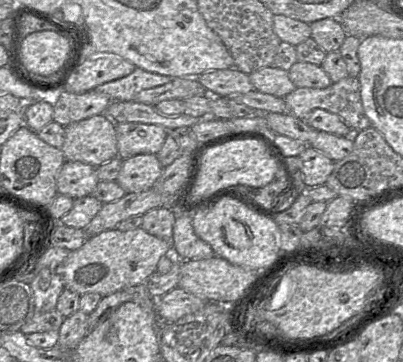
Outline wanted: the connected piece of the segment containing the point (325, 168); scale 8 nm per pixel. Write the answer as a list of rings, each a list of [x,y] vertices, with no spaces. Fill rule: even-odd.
[[[306,146],[299,155],[306,188],[324,185],[334,169],[334,161],[326,154]]]

